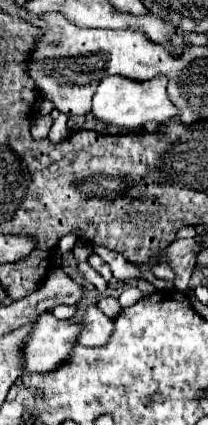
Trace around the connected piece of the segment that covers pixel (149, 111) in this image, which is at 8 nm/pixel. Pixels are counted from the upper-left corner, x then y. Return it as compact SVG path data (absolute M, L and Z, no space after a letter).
M107 76L99 84L99 88L93 96L91 114L103 124L111 124L111 126L117 126L123 130L139 130L141 126L145 126L145 122L151 122L151 120L163 124L165 120L171 120L177 114L175 106L167 98L165 86L167 86L165 76L155 76L153 80L147 80L147 82L125 80L121 76Z

